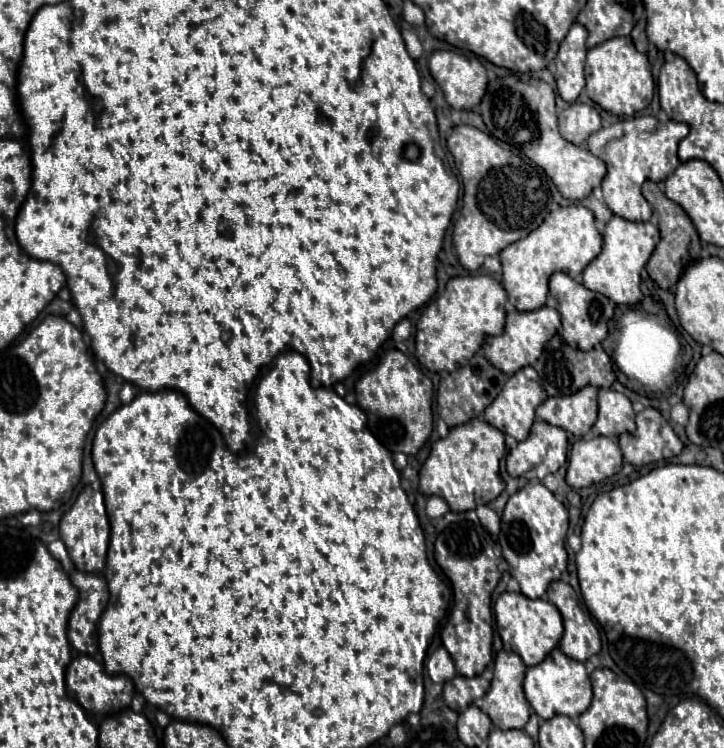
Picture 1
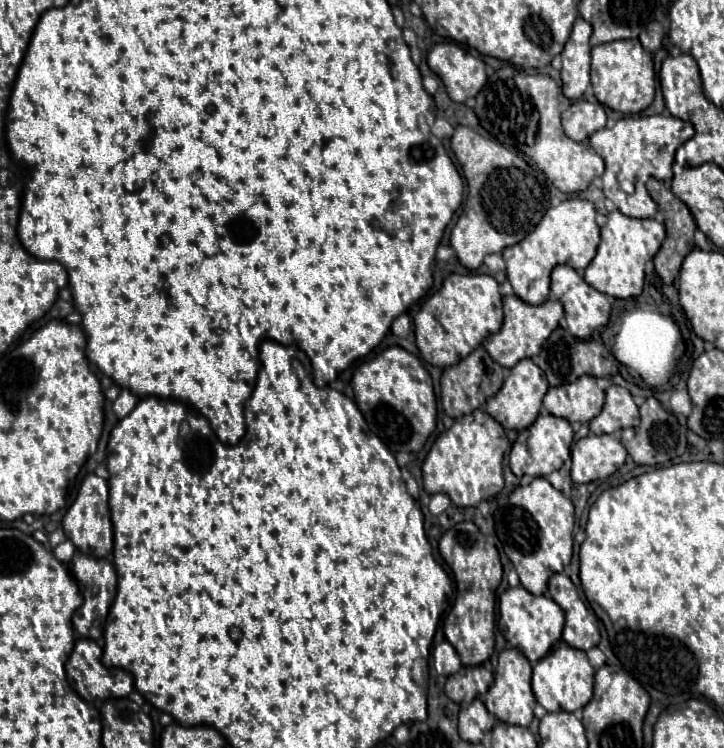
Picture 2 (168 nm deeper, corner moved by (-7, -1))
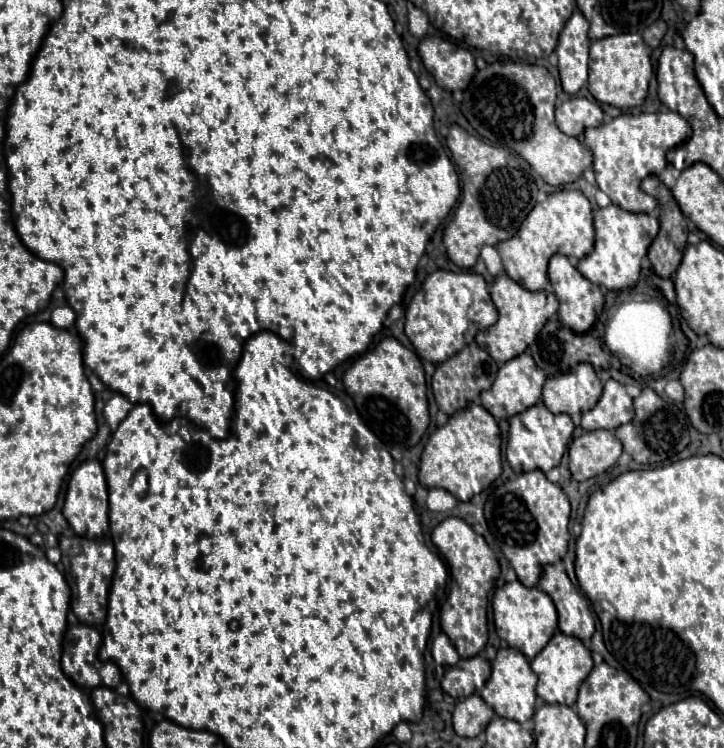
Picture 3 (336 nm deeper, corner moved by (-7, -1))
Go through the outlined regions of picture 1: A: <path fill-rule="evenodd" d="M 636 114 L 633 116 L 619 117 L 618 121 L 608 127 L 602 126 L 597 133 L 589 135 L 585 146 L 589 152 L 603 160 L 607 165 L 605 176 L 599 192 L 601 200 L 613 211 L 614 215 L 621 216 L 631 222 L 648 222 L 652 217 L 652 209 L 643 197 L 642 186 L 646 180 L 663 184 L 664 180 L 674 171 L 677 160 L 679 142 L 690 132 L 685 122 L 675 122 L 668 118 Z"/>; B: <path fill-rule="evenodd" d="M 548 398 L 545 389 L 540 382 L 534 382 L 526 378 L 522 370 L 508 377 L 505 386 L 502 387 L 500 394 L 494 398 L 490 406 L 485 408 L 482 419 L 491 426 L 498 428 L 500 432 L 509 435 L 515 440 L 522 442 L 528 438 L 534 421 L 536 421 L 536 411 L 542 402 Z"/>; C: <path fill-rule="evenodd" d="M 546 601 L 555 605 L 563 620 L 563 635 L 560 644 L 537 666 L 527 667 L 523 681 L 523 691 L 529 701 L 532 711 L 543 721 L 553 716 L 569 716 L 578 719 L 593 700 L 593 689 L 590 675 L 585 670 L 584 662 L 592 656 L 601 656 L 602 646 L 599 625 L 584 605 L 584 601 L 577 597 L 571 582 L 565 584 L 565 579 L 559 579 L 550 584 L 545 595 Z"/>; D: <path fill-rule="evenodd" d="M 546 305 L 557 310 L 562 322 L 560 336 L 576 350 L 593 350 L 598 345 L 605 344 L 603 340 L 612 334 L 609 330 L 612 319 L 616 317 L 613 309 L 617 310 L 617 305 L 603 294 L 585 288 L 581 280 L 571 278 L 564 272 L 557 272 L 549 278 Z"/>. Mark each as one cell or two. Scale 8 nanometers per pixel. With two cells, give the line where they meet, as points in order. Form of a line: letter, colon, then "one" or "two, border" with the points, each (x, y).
A: one
B: one
C: two, border (557, 647), (567, 656), (577, 659), (582, 663)
D: one

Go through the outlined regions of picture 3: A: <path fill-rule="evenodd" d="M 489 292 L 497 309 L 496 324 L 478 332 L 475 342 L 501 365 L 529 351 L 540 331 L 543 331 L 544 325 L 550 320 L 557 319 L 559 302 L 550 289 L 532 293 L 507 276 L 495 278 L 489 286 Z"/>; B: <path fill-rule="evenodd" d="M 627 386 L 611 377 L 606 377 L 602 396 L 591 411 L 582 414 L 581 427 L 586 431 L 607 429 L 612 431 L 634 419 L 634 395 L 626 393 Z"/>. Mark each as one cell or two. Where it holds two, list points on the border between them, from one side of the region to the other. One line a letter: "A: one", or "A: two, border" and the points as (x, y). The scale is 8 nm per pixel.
A: one
B: one

